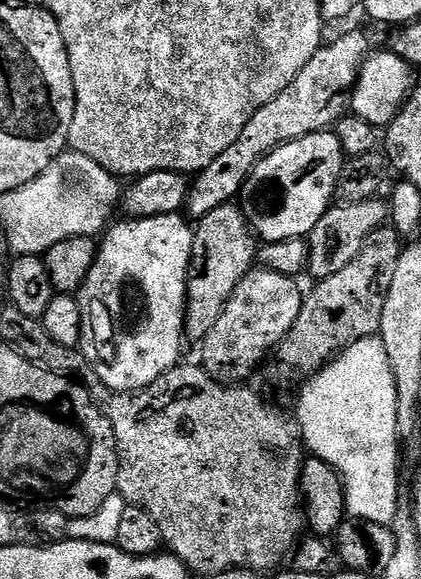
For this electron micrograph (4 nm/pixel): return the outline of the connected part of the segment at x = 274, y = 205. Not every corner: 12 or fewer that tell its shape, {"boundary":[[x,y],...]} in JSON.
{"boundary":[[330,129],[264,154],[241,191],[256,239],[310,236],[333,205]]}

